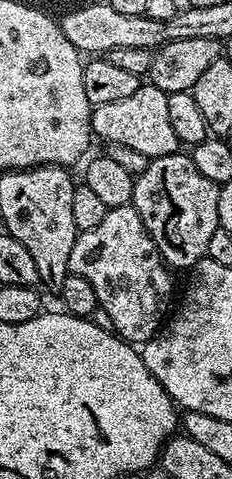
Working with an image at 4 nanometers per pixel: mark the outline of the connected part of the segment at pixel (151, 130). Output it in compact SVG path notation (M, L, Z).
M149 83L139 84L138 89L124 99L93 106L90 128L95 138L103 137L110 145L128 147L152 159L179 152L180 149L176 131L172 131L172 118L168 115L168 93Z

